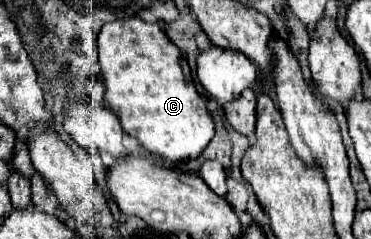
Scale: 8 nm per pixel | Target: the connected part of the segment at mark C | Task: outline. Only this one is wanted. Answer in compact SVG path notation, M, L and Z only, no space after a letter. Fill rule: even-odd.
M140 18L114 20L102 26L98 34L98 61L102 84L106 88L104 98L118 116L126 134L134 136L146 150L158 154L170 162L184 162L198 158L214 136L214 122L206 108L206 102L196 92L194 80L186 68L182 68L182 52L158 24L144 22Z

